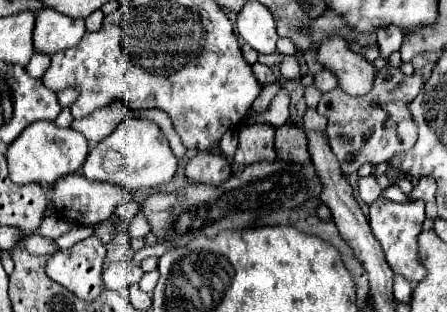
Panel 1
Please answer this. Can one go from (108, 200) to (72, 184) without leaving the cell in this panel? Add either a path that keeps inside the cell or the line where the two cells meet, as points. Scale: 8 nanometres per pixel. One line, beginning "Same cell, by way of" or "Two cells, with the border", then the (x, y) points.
Same cell, by way of (96, 196)

